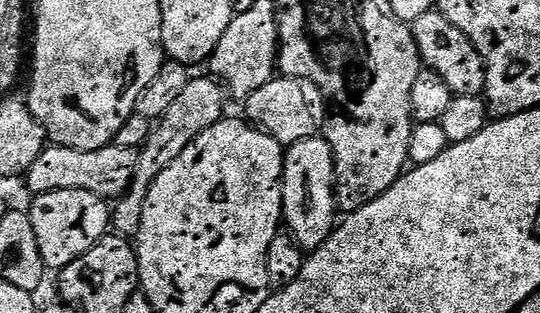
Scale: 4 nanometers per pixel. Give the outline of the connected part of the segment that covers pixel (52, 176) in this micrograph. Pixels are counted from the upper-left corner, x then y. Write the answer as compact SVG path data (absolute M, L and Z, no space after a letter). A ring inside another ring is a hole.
M49 144L44 147L42 156L38 156L38 160L34 160L34 164L30 164L28 169L26 181L28 181L29 195L81 190L94 192L94 196L105 200L115 200L125 194L132 183L136 156L135 149L122 148L115 144L93 150L79 150Z

